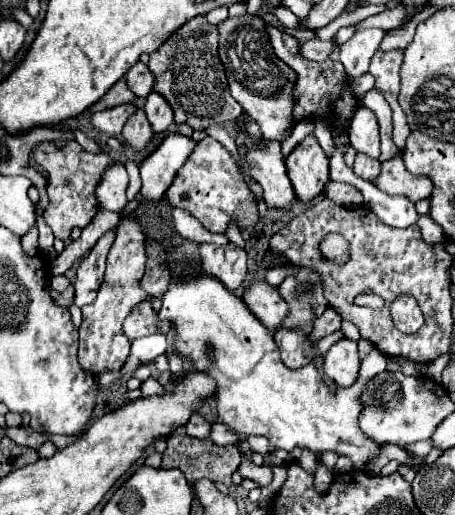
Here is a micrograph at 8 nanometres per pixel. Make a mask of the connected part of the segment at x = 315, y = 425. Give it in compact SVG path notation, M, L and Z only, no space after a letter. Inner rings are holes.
M207 274L195 276L195 278L183 278L183 280L171 280L169 292L161 298L163 306L159 310L159 318L171 320L177 334L177 346L179 356L187 358L189 364L195 368L207 370L209 376L213 376L219 384L217 390L217 414L219 422L229 426L239 436L265 436L273 448L283 448L291 452L293 448L305 448L313 454L323 454L327 450L337 452L339 456L349 456L353 460L353 466L357 470L363 470L371 460L375 460L381 454L381 444L369 440L369 436L361 434L359 428L359 414L363 410L361 394L373 376L387 370L387 356L379 352L375 346L373 350L363 358L359 380L349 388L337 388L331 390L319 370L313 362L304 367L291 370L287 368L279 358L279 348L273 340L273 332L267 330L245 306L241 298L231 294L223 284L213 280ZM207 344L213 344L215 364L209 360Z

